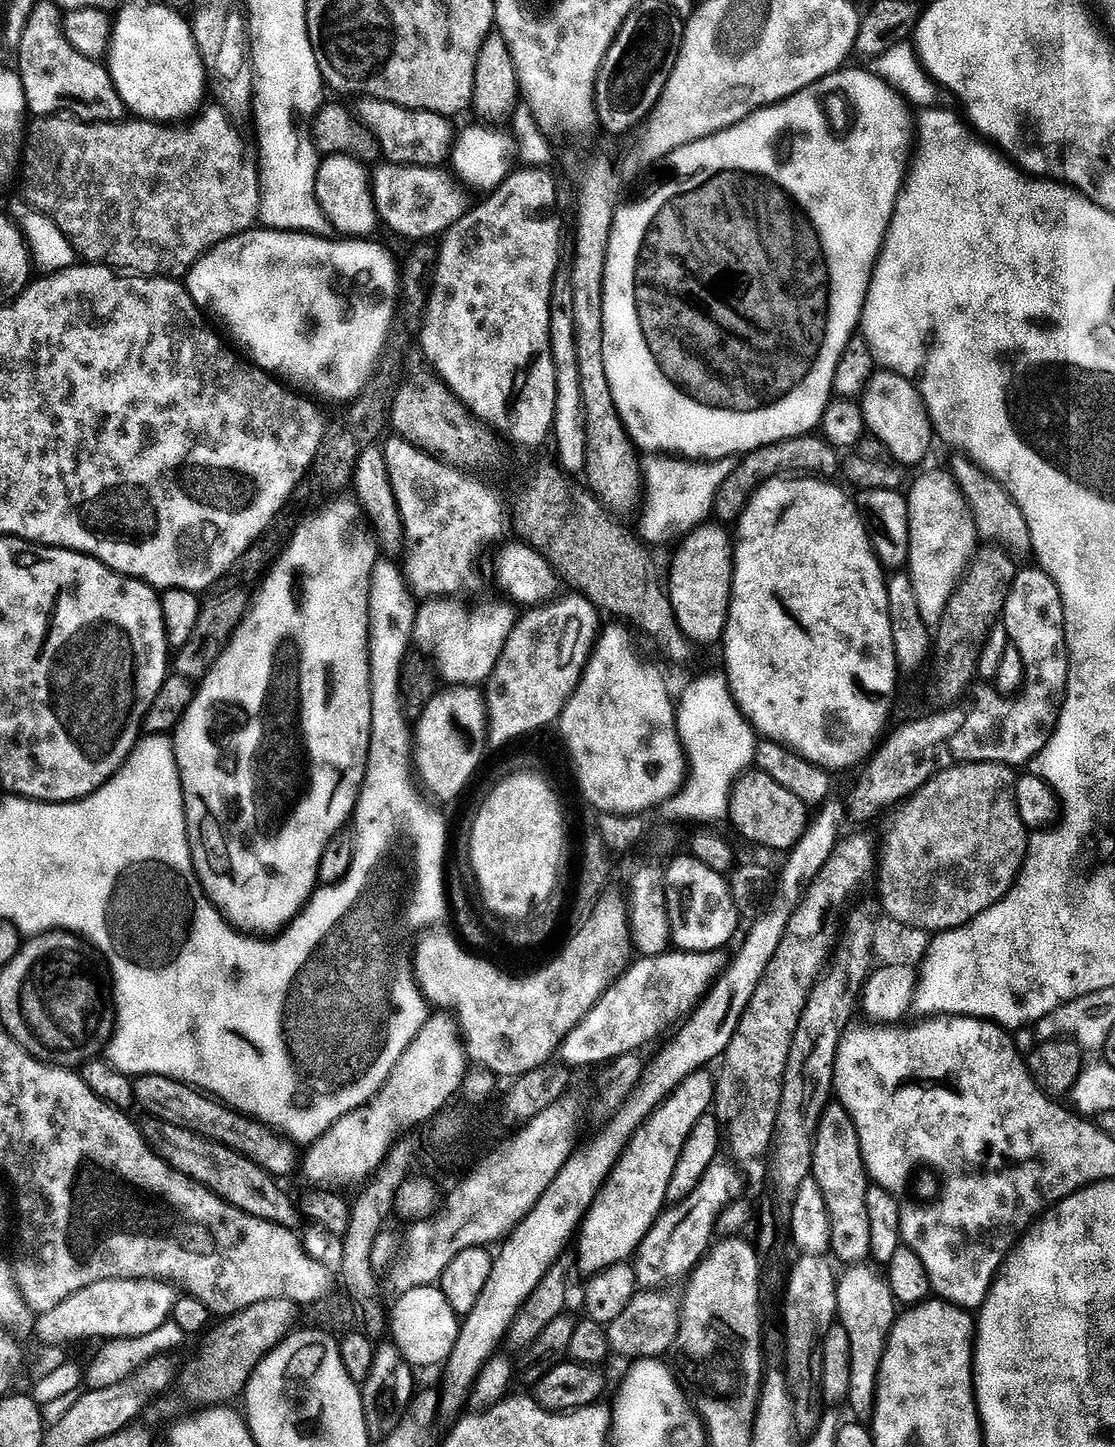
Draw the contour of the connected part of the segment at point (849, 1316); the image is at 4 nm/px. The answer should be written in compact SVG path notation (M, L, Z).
M848 1266L843 1269L834 1293L834 1312L838 1317L839 1327L844 1328L850 1342L850 1380L848 1386L847 1407L852 1407L858 1415L871 1417L872 1407L876 1404L876 1382L880 1373L880 1359L884 1356L884 1347L888 1344L888 1334L892 1331L897 1319L898 1304L892 1295L887 1279L876 1272L871 1272L868 1266Z

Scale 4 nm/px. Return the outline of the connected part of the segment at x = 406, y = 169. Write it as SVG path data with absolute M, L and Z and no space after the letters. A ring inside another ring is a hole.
M383 163L372 174L372 195L377 215L400 236L412 240L422 240L432 236L439 237L464 217L472 206L464 187L457 177L447 169L420 165L394 165ZM456 200L456 204L452 204Z

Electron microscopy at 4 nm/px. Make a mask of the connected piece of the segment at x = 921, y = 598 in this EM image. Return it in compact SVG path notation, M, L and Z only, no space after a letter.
M951 471L924 472L912 484L912 489L906 492L908 501L908 558L906 561L906 575L912 579L914 598L918 600L918 610L922 614L924 623L929 626L939 625L944 617L944 611L950 598L956 593L956 585L968 571L978 551L978 537L976 523L972 517L970 506L956 485L956 477Z

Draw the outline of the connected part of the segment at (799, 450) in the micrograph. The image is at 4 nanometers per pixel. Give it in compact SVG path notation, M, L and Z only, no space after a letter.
M801 434L790 440L779 440L773 444L766 444L763 448L754 448L736 469L727 473L726 479L715 498L714 516L720 520L735 521L743 512L750 499L749 493L760 487L766 480L788 474L799 460L820 460L820 468L824 472L832 472L836 468L836 456L832 445L816 434Z

